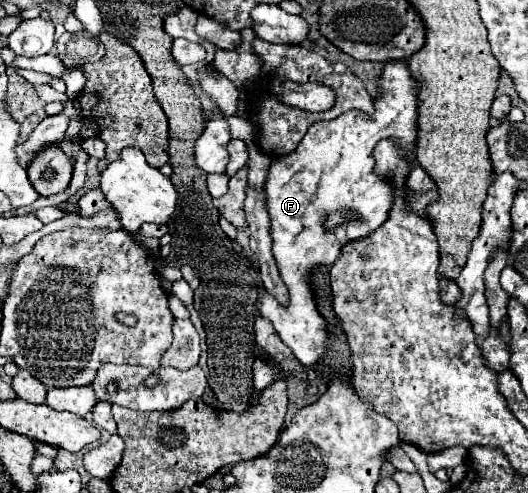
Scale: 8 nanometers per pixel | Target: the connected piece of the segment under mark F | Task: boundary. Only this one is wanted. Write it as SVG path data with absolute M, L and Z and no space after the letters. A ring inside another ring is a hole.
M405 61L385 63L379 85L381 85L383 97L375 99L375 113L371 113L371 115L345 113L331 121L313 123L293 153L289 153L287 157L273 159L269 175L267 175L265 195L267 195L267 213L271 219L273 255L275 255L281 279L287 285L289 303L281 305L273 293L263 291L261 303L259 303L259 313L263 319L269 319L273 323L273 327L279 333L279 337L283 339L283 343L287 347L291 347L295 357L305 367L313 367L321 357L325 357L327 345L329 345L327 321L319 313L315 293L311 289L311 271L319 265L331 265L347 241L361 239L385 223L387 213L391 209L393 193L389 191L391 187L387 185L387 181L373 171L373 167L375 167L373 147L377 145L377 141L381 141L383 137L395 139L397 143L401 143L401 147L407 151L407 155L411 159L411 147L417 137L417 89L419 87L417 87L417 81L411 79L407 63ZM339 211L353 211L355 217L335 225L333 229L327 229L325 223L327 223L329 215L339 213Z

